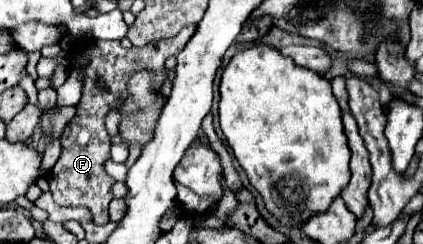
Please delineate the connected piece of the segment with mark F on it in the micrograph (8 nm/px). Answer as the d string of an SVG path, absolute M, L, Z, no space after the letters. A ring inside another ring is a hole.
M193 24L185 26L177 36L169 40L151 42L149 46L131 50L125 50L117 40L77 40L73 44L73 64L87 62L87 80L83 86L83 98L77 106L77 116L67 126L67 132L63 132L61 156L47 176L53 200L59 206L85 206L93 212L95 224L109 222L109 202L113 200L111 188L115 180L105 172L105 162L111 158L111 136L105 128L105 116L109 114L109 110L119 110L123 106L123 102L127 100L127 82L135 72L151 70L161 76L163 86L167 80L165 60L185 48L189 38L195 34L195 28L197 26Z

